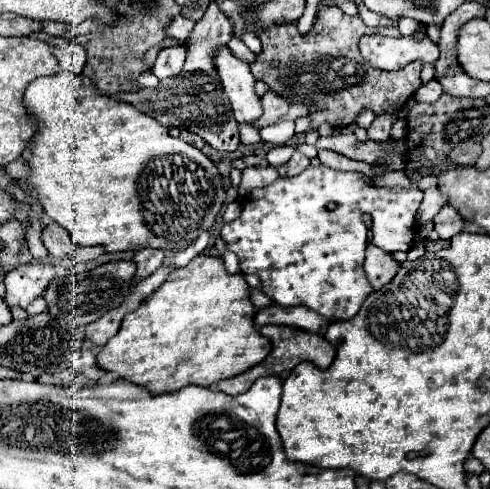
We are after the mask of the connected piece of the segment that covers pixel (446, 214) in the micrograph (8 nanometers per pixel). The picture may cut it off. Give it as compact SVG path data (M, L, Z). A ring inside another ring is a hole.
M444 206L434 218L434 230L440 238L450 240L454 234L464 230L464 218L460 218L460 214L452 206Z

